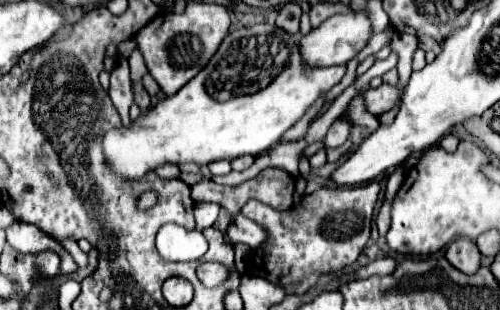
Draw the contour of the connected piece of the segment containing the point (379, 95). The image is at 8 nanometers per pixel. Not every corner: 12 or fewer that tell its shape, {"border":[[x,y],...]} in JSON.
{"border":[[399,87],[365,89],[365,109],[379,117],[395,107]]}

